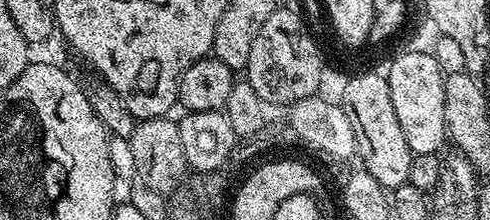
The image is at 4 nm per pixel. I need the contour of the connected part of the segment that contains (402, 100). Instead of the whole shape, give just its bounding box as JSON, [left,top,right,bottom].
[387,49,447,155]

